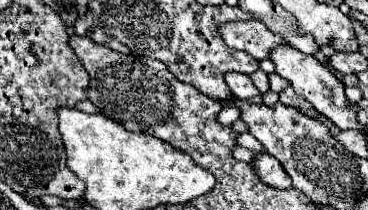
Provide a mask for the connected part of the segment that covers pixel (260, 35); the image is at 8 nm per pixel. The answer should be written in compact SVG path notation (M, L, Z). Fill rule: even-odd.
M249 20L249 22L231 22L219 28L223 40L235 48L235 50L245 50L257 60L269 58L269 50L273 46L285 46L285 38L279 34L271 34L271 30L261 22L261 20Z

